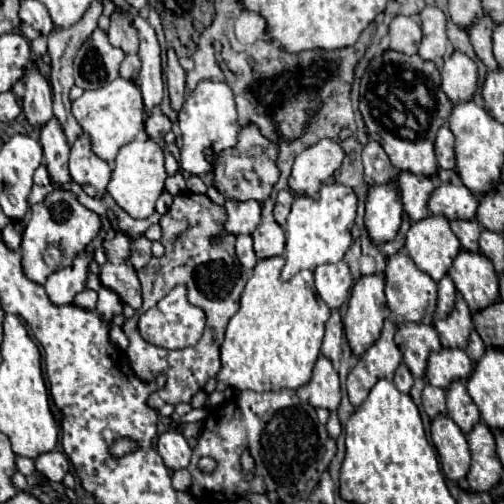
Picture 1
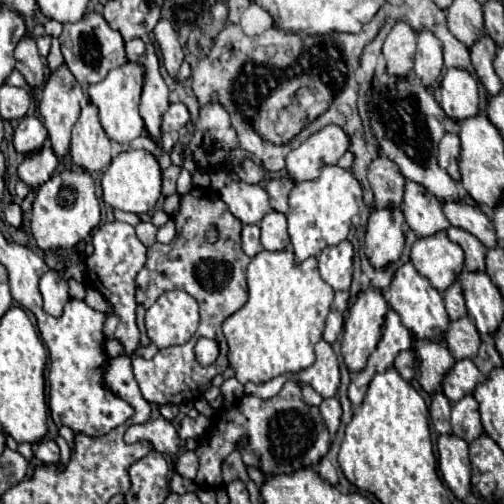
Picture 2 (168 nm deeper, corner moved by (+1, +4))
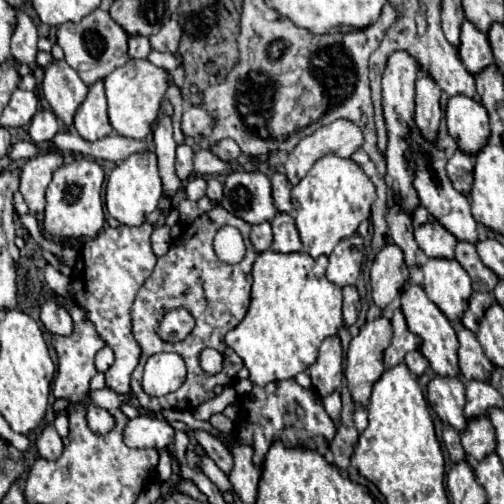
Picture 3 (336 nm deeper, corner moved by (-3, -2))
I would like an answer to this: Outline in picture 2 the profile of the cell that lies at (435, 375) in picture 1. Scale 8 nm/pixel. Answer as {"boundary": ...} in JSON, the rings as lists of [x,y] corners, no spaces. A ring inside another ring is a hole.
{"boundary":[[[458,360],[444,378],[444,394],[448,400],[458,402],[472,394],[474,388],[482,382],[486,382],[486,378],[480,374],[472,360]]]}

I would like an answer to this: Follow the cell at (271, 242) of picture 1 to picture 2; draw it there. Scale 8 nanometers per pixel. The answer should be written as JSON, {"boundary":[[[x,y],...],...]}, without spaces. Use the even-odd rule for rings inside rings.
{"boundary":[[[272,210],[260,220],[262,228],[262,246],[264,250],[284,250],[290,244],[290,236],[286,230],[286,216],[282,212]]]}

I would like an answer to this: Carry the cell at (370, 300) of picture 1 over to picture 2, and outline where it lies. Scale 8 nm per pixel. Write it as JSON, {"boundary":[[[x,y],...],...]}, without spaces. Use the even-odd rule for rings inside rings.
{"boundary":[[[376,288],[360,292],[356,302],[350,306],[342,338],[342,356],[350,372],[360,372],[372,350],[376,350],[386,312],[388,302]]]}

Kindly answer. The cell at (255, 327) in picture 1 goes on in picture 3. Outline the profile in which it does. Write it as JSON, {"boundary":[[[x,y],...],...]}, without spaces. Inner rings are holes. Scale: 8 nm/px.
{"boundary":[[[260,252],[254,268],[252,268],[252,302],[244,320],[226,334],[226,344],[244,360],[244,366],[250,372],[250,382],[256,386],[264,386],[272,380],[294,378],[298,372],[310,368],[318,358],[318,348],[324,338],[336,336],[342,326],[342,290],[340,286],[326,280],[324,272],[328,266],[328,258],[312,258],[306,252]]]}

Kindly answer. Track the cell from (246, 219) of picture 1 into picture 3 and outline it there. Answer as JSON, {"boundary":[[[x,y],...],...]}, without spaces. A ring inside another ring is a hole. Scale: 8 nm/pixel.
{"boundary":[[[230,172],[224,180],[224,198],[220,206],[224,206],[230,214],[246,220],[252,226],[270,222],[278,214],[270,194],[270,180],[262,172]]]}

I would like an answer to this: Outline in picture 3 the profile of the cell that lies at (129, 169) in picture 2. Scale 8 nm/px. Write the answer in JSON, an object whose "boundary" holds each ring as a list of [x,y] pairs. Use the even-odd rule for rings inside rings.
{"boundary":[[[152,150],[132,154],[128,160],[120,162],[108,176],[106,184],[106,210],[112,218],[126,226],[144,224],[146,214],[158,208],[158,200],[162,196],[162,180],[156,168],[156,154]]]}

